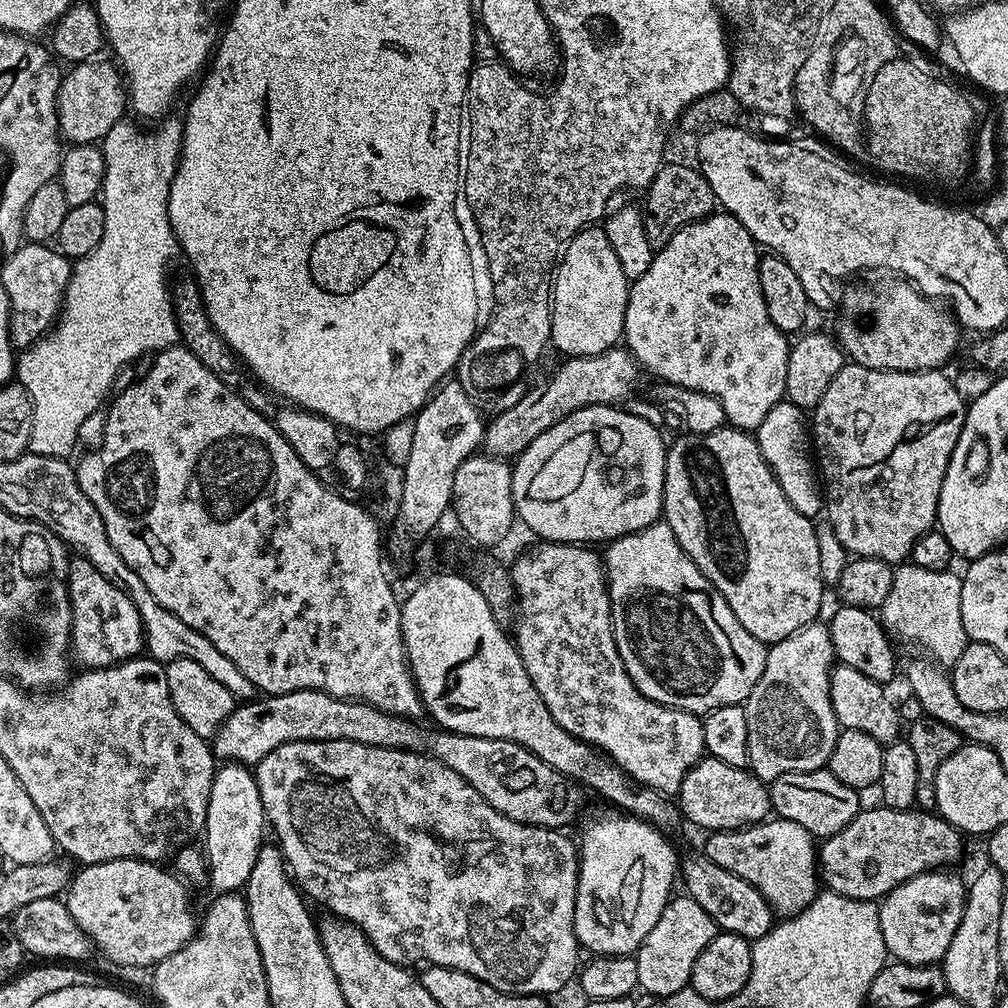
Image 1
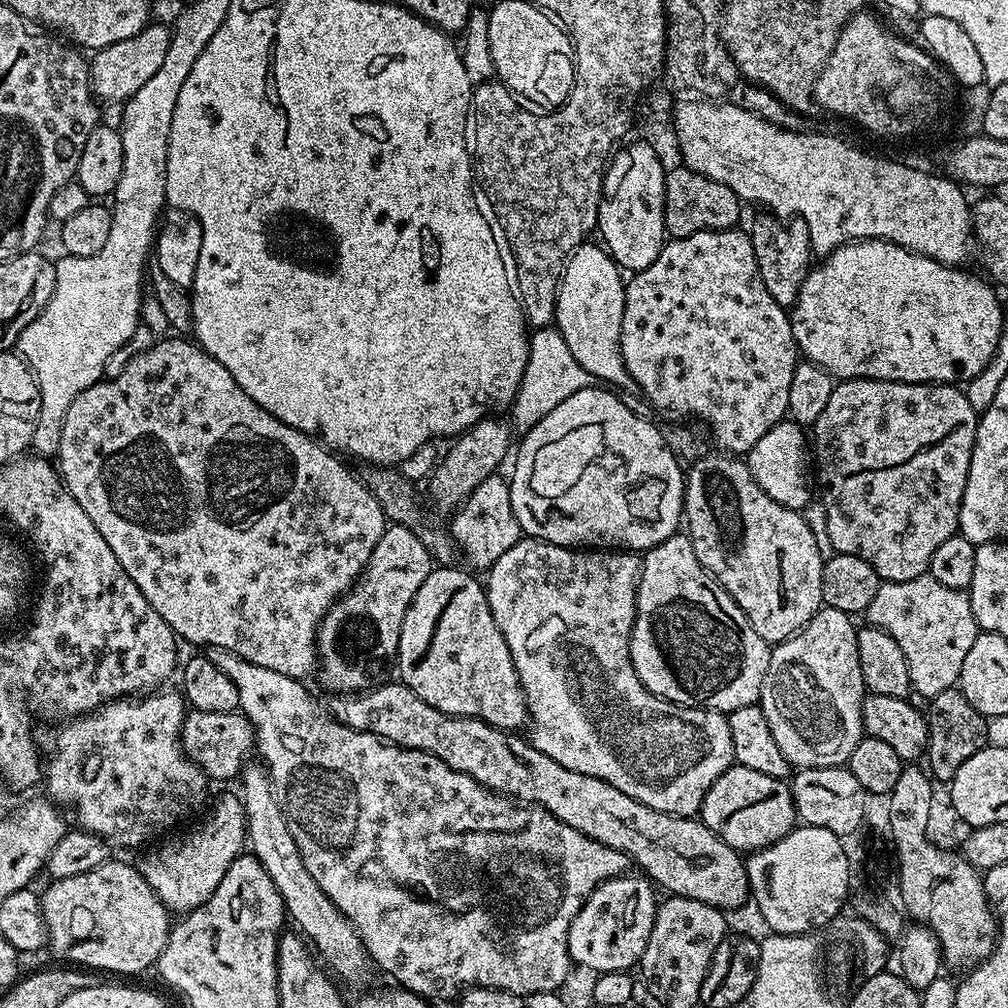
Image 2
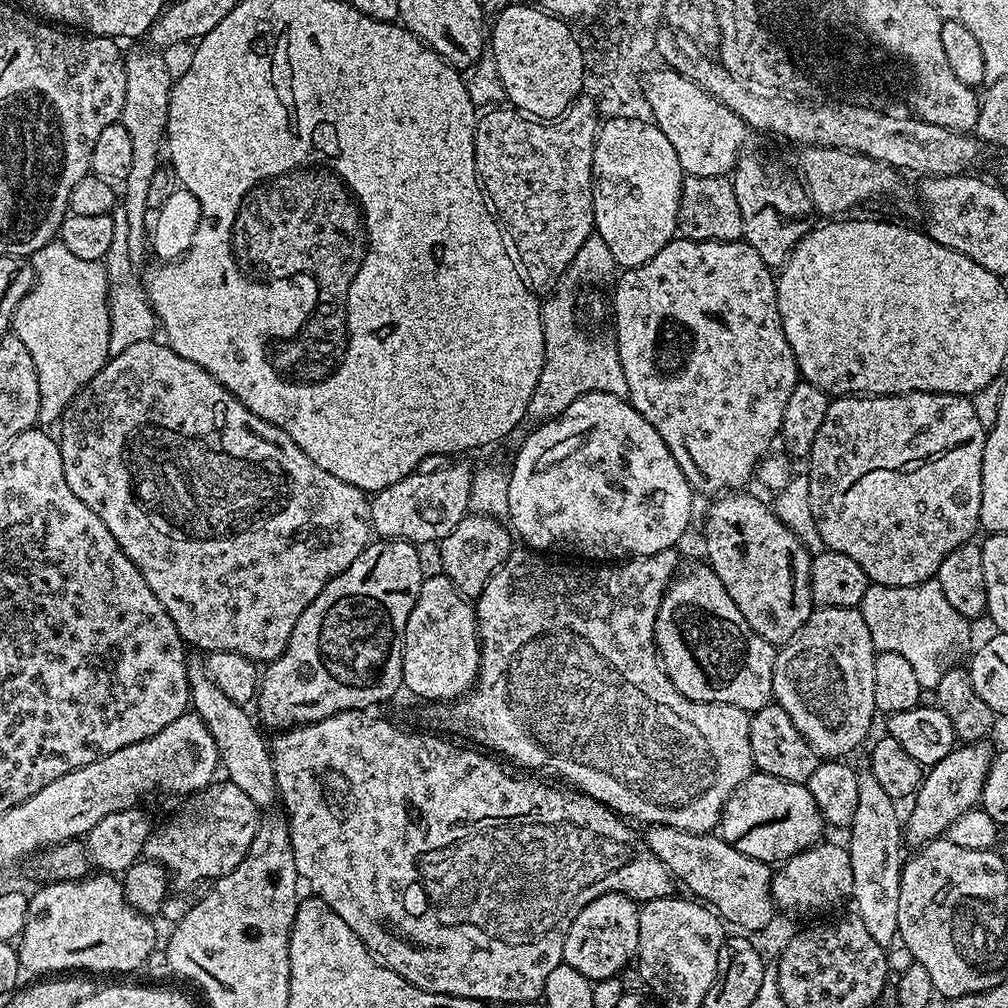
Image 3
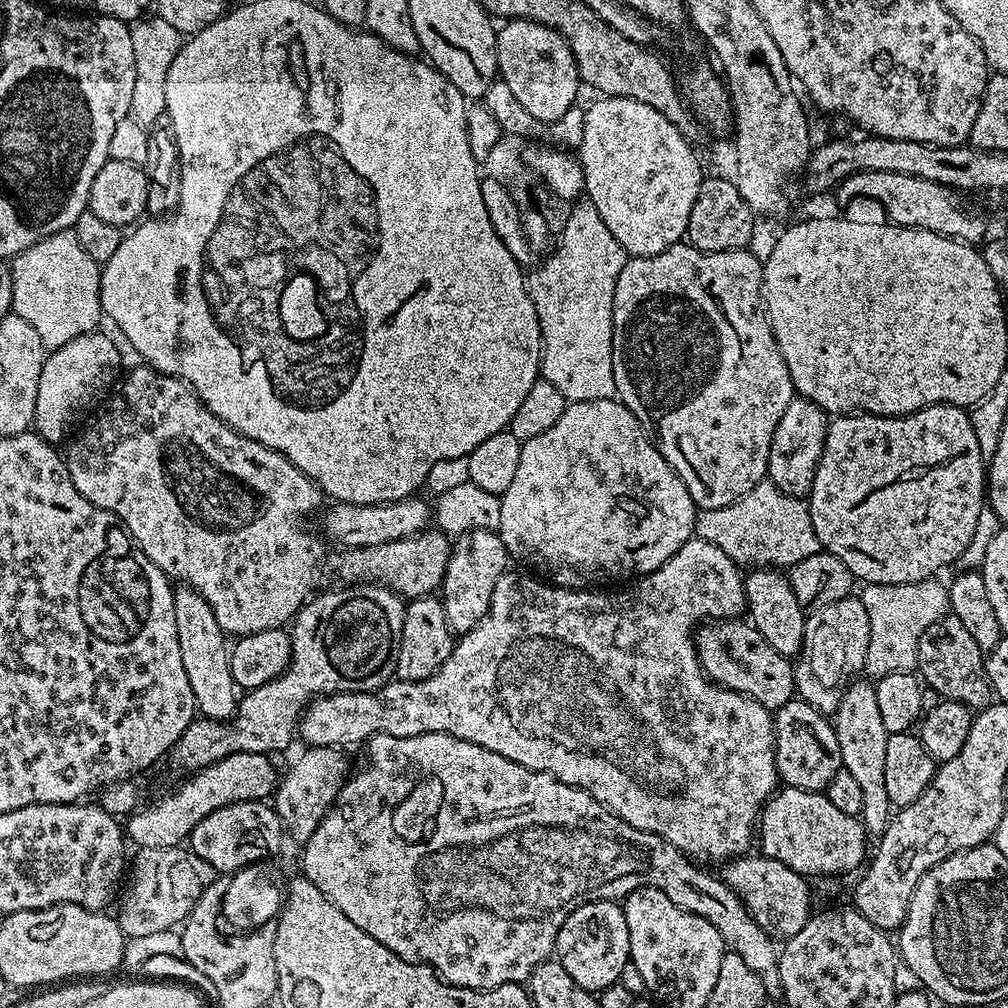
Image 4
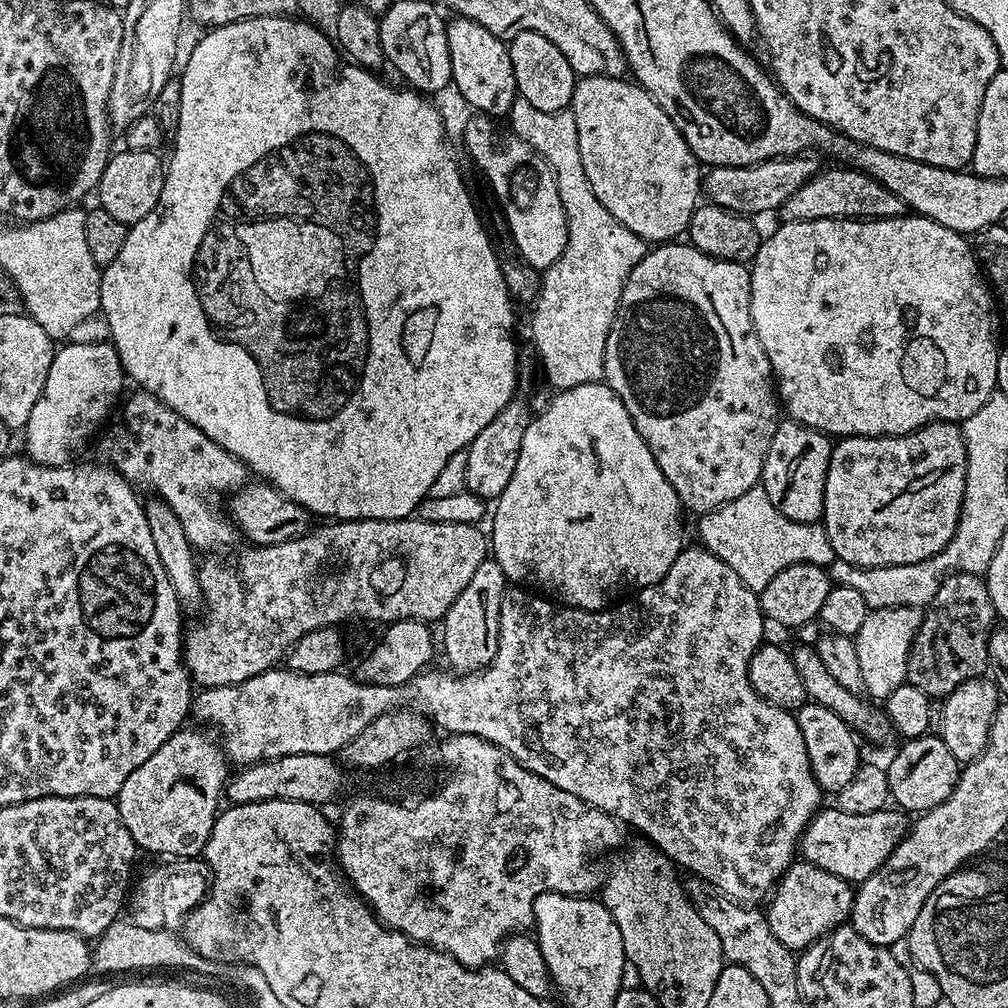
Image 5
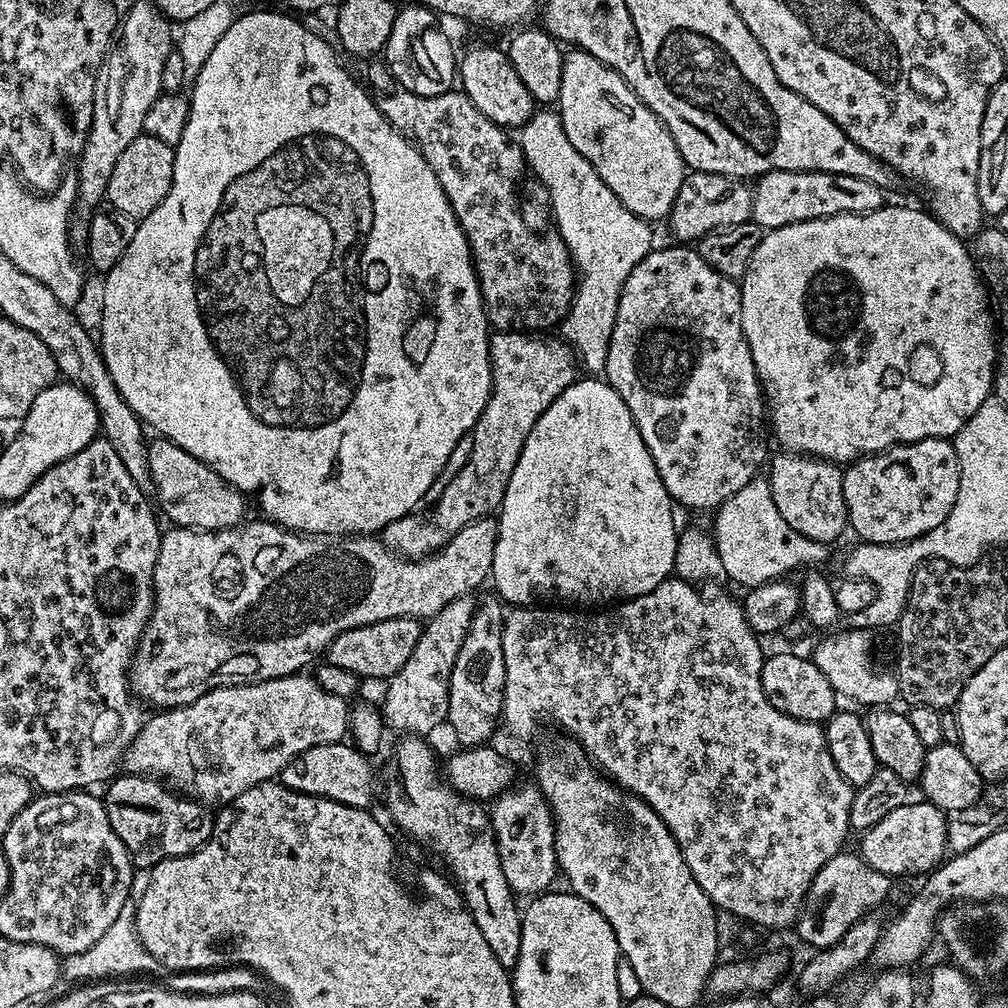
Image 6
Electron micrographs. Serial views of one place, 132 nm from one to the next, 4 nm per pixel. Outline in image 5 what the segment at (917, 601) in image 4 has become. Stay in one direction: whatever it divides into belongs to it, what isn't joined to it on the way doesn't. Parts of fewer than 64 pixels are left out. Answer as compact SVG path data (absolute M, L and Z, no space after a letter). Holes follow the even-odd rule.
M894 606L890 609L869 610L866 622L858 626L854 641L864 683L863 691L873 701L882 702L907 681L908 655L923 617L923 611L919 608Z

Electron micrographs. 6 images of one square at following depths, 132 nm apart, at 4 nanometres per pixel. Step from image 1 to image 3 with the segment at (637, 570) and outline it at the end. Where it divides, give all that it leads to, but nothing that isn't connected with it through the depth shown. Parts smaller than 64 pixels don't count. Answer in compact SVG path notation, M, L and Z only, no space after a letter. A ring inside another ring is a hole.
M707 563L696 564L688 573L677 575L667 594L656 619L656 647L664 663L670 682L686 698L694 702L718 702L738 706L743 712L753 713L762 706L773 703L774 666L777 649L768 640L756 633L742 618L742 610L734 606L734 598L726 594L726 586L712 573Z

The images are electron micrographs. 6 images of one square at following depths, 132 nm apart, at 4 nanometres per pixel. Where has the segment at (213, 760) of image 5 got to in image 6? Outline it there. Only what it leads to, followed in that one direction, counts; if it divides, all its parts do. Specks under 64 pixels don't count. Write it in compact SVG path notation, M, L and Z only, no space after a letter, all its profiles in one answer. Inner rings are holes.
M120 774L107 788L108 793L103 793L102 799L110 826L114 826L114 834L122 838L137 869L148 870L164 860L188 856L200 849L212 834L213 813L199 800L169 790L159 779L149 775Z

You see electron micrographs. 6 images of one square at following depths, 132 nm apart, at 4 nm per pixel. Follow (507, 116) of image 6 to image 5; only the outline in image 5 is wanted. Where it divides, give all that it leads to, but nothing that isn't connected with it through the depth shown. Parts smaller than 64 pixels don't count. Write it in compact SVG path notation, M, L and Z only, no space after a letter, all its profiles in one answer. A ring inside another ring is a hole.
M456 16L446 24L448 30L448 57L452 67L452 84L470 109L493 118L507 117L512 104L517 100L514 66L510 62L508 44L501 37L490 34L486 26Z

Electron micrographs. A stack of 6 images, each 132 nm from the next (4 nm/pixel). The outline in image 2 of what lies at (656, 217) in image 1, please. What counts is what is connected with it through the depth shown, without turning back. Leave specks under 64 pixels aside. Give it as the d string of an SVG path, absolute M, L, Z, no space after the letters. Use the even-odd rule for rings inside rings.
M683 166L665 171L664 173L664 231L671 239L681 240L699 232L722 232L725 228L736 228L740 220L742 202L722 182L714 182L692 168Z

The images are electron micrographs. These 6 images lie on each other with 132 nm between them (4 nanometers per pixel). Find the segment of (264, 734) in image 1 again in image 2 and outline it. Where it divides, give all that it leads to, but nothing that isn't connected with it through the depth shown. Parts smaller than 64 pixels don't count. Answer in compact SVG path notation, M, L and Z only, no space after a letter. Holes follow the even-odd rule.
M384 682L362 692L349 692L335 697L330 707L331 715L338 722L350 726L359 732L374 734L382 742L397 744L400 748L413 748L434 754L446 762L454 770L474 778L484 788L498 792L525 806L545 808L554 818L566 822L586 838L594 838L594 842L602 842L602 846L610 846L619 852L625 852L629 861L636 864L641 873L651 880L653 885L665 888L665 893L674 896L694 898L698 902L706 902L721 910L740 908L749 903L748 865L745 857L731 848L714 830L704 825L699 818L687 816L671 816L665 812L654 810L634 798L630 794L622 794L610 782L602 782L602 778L594 778L590 774L578 774L578 770L566 770L566 766L558 766L554 758L546 758L542 750L538 750L520 734L513 734L503 728L490 726L484 720L476 720L473 716L451 716L442 714L442 710L434 710L414 690L410 690L402 682ZM195 710L189 711L184 718L184 725L180 731L180 745L184 747L184 754L191 758L199 768L208 775L209 781L216 782L216 780L232 780L234 781L241 775L241 772L245 768L245 765L249 763L250 757L248 755L253 755L254 745L256 743L256 730L253 724L244 717L244 713L237 710L235 712L197 712Z

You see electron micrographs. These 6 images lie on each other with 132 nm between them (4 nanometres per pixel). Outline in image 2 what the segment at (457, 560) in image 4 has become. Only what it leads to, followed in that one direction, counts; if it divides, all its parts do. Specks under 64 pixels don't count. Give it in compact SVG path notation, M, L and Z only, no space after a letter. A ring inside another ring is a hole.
M497 474L486 478L486 482L478 482L471 494L464 499L463 504L451 513L450 533L456 545L459 555L465 556L473 569L491 568L510 546L514 546L522 539L522 533L518 526L518 518L514 518L514 506L510 506L509 481Z

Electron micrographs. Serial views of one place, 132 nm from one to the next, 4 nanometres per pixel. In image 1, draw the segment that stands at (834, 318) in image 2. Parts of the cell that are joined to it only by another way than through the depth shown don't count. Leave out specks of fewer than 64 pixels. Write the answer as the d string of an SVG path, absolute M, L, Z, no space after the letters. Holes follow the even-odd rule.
M896 283L900 284L892 284L881 292L852 288L845 296L843 293L844 309L840 312L838 335L840 347L851 363L883 372L930 372L943 369L943 364L955 354L960 344L962 329L959 323L943 307L917 292L911 283Z

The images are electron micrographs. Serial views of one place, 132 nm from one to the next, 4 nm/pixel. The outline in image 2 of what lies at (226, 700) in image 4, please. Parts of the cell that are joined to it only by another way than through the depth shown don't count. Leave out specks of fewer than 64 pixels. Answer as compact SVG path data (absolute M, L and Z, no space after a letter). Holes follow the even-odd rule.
M260 762L246 764L240 775L241 782L240 797L244 803L244 816L247 818L246 842L249 851L262 864L272 885L282 894L287 917L298 924L297 929L311 942L319 957L322 960L324 958L323 963L341 981L344 979L348 984L370 983L372 972L374 973L372 958L364 951L364 944L356 933L355 926L344 917L342 910L338 910L338 906L334 906L334 902L330 902L330 898L326 897L302 862L301 851L289 832L289 824L277 802L267 767Z

